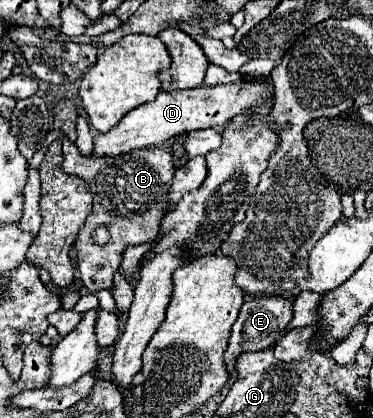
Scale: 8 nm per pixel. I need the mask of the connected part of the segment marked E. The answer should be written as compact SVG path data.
M254 296L252 300L244 302L238 314L236 324L232 326L230 344L226 348L226 362L230 362L230 370L236 370L236 360L240 354L248 350L262 350L274 344L278 334L286 328L292 318L292 300L282 296Z

